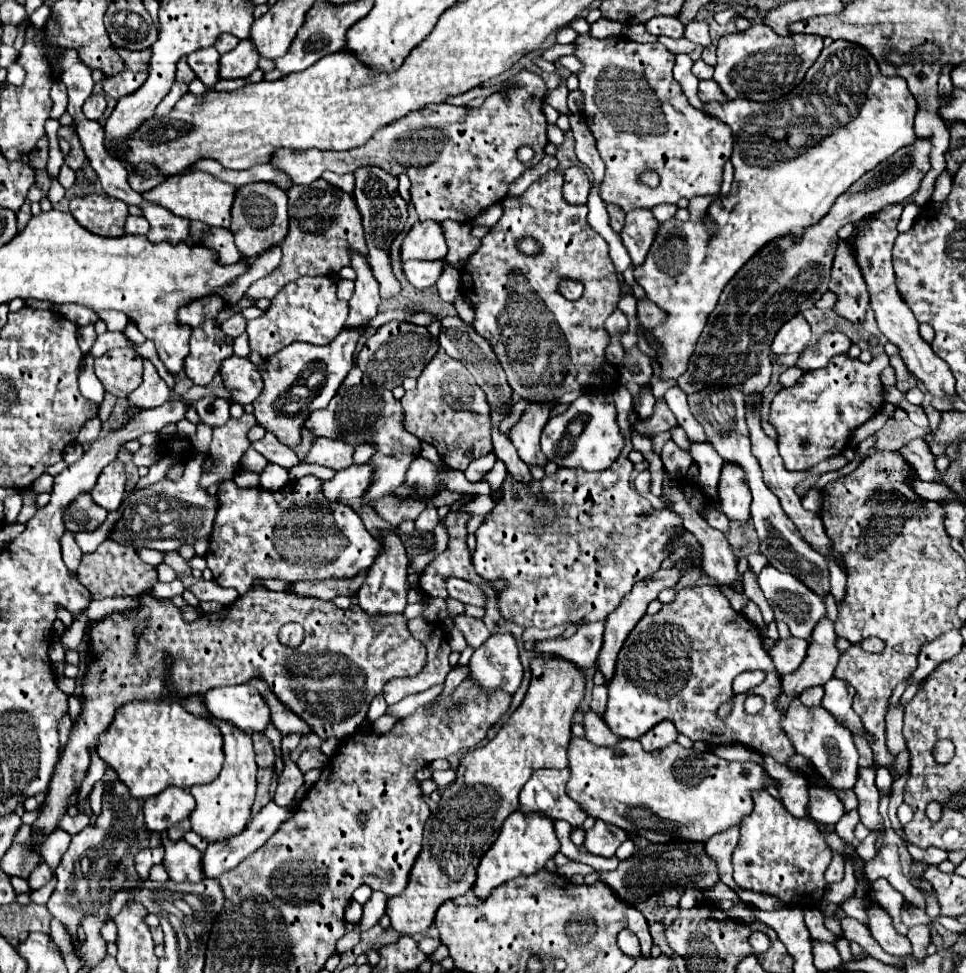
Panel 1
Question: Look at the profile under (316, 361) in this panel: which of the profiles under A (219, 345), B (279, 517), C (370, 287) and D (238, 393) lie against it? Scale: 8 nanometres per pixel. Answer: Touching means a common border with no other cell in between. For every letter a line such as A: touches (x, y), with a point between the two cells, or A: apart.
A: apart
B: apart
C: touches (355, 328)
D: touches (262, 382)

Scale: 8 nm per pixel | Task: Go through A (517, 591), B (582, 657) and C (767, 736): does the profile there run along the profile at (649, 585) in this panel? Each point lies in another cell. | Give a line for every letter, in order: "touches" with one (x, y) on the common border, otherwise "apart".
A: touches (630, 590)
B: touches (602, 641)
C: touches (622, 646)

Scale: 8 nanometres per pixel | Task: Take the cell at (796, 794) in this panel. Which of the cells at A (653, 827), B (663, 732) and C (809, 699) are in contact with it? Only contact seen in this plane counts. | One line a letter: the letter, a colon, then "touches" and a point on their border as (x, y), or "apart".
A: touches (769, 775)
B: apart
C: apart

